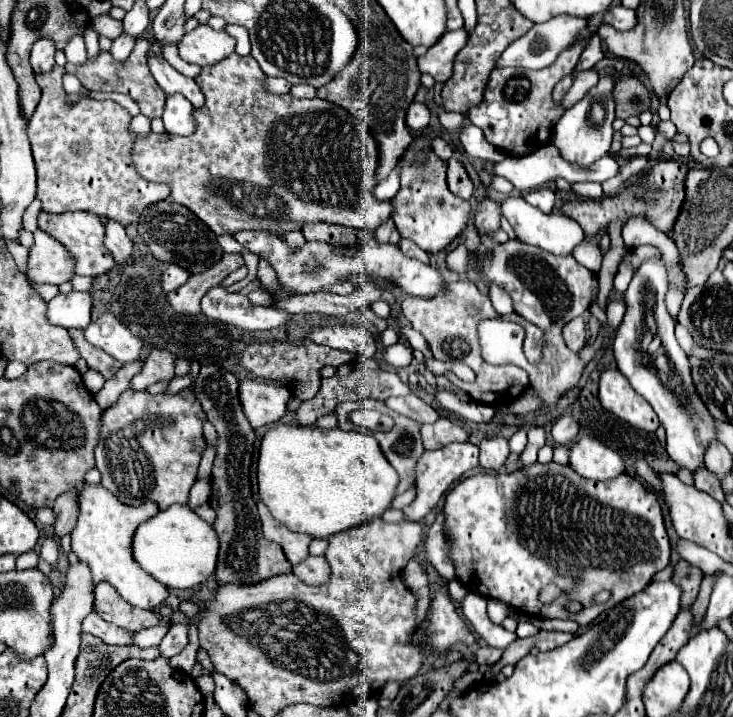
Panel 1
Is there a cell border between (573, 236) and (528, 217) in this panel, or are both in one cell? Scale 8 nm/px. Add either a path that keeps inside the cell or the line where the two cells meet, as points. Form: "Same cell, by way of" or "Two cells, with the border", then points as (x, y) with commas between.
Same cell, by way of (551, 228)

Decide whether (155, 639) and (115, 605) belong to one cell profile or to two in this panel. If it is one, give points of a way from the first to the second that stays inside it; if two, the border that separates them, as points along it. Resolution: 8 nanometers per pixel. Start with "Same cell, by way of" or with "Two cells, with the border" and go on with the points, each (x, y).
Two cells, with the border (132, 633), (145, 628), (157, 626), (157, 624), (160, 623)

